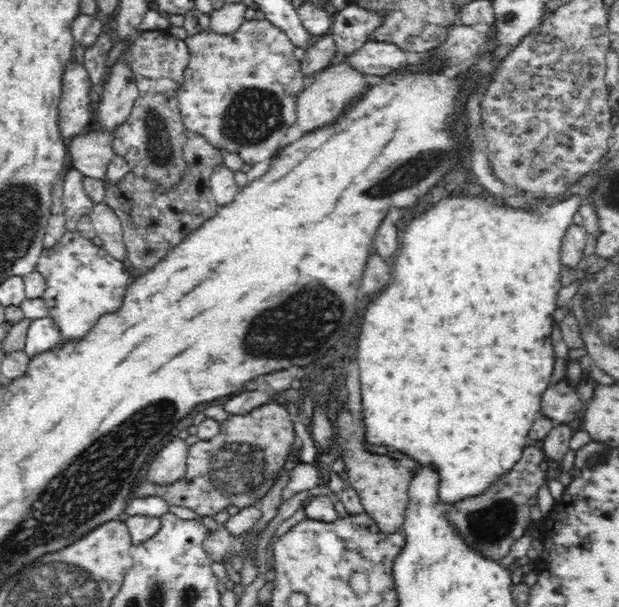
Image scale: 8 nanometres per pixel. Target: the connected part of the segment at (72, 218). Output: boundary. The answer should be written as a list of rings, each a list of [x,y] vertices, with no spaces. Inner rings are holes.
[[[76,169],[68,170],[64,176],[63,202],[65,207],[65,227],[68,231],[77,230],[77,222],[82,216],[92,213],[94,204],[84,190],[85,177]]]

